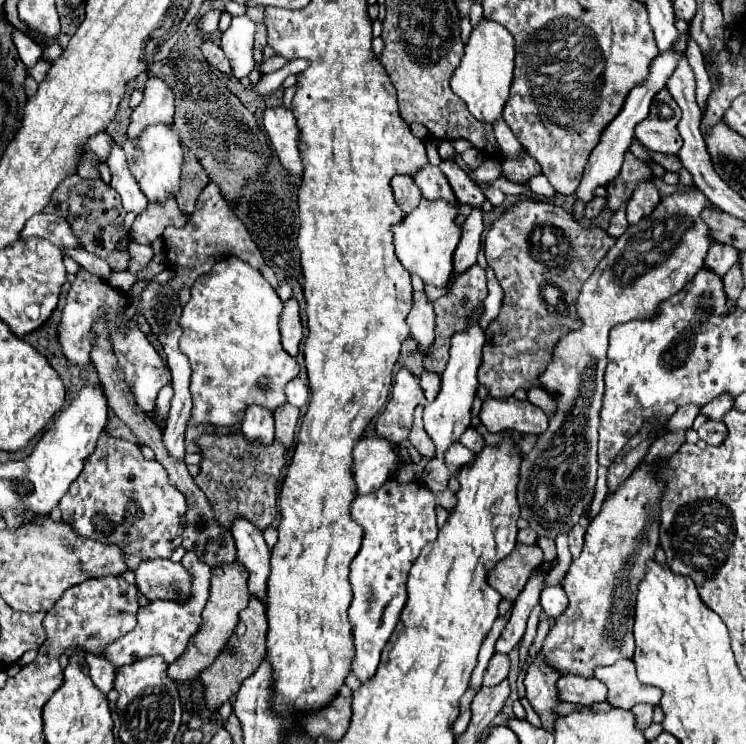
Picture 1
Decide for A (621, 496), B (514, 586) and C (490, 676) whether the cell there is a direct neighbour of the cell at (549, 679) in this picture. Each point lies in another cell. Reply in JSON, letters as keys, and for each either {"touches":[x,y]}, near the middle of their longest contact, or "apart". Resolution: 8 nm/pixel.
{"A":{"touches":[548,664]},"B":"apart","C":"apart"}

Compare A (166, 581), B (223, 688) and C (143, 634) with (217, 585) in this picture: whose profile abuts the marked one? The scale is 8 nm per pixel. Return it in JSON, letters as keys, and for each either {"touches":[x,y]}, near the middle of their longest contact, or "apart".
{"A":"apart","B":{"touches":[216,656]},"C":{"touches":[201,617]}}

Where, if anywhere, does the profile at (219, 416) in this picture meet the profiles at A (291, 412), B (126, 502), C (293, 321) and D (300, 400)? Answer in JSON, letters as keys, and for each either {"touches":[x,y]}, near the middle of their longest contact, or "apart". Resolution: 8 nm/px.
{"A":{"touches":[278,406]},"B":"apart","C":{"touches":[280,333]},"D":{"touches":[286,386]}}

